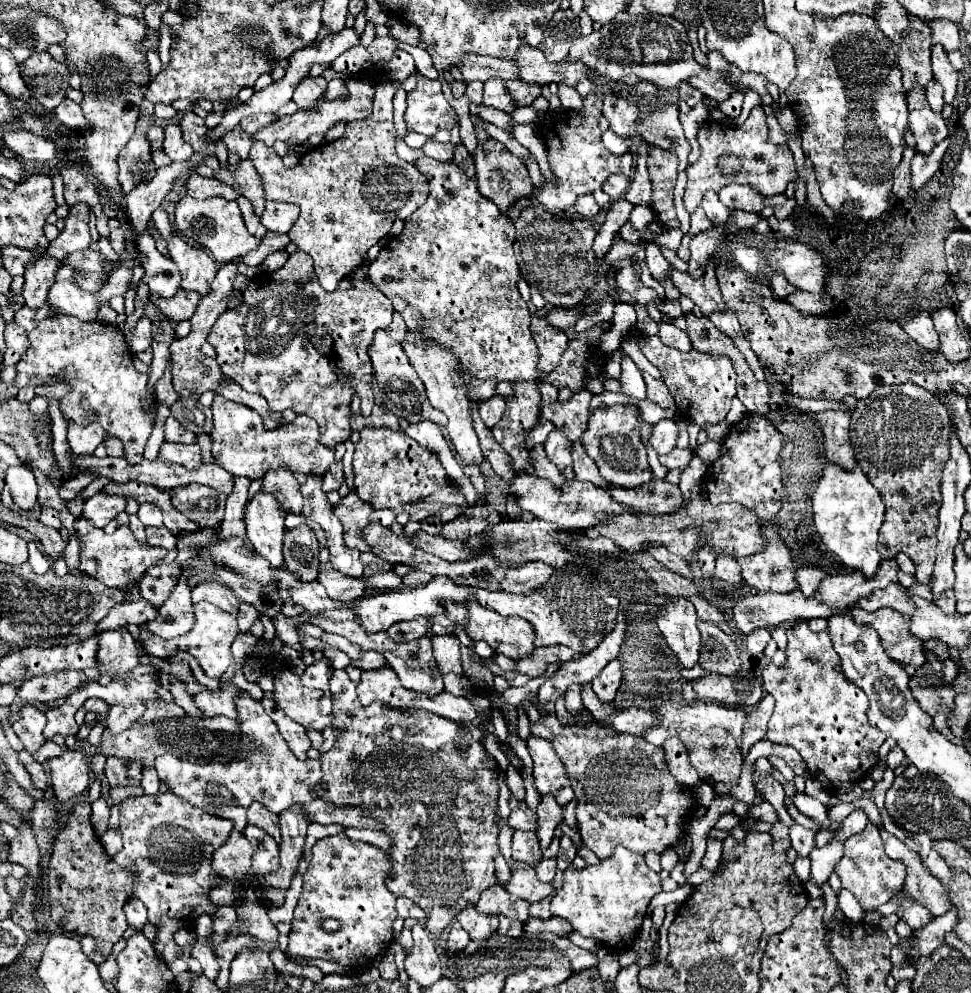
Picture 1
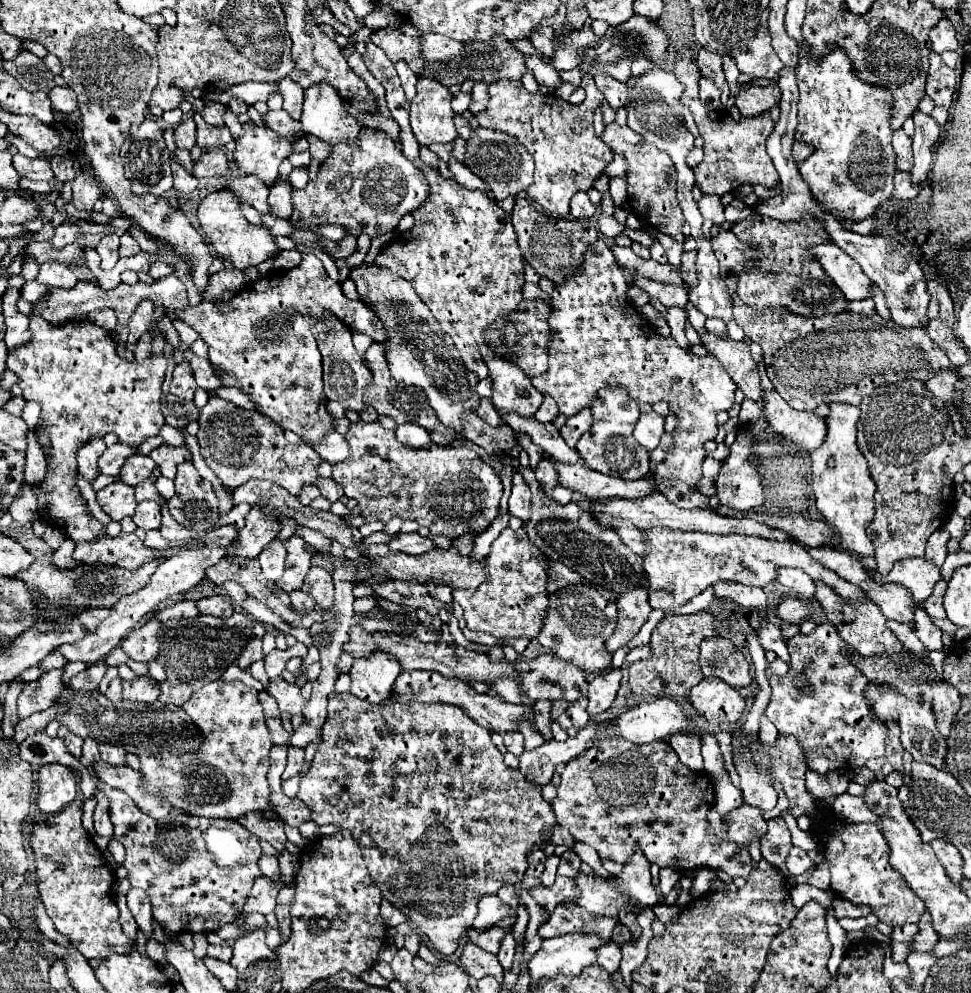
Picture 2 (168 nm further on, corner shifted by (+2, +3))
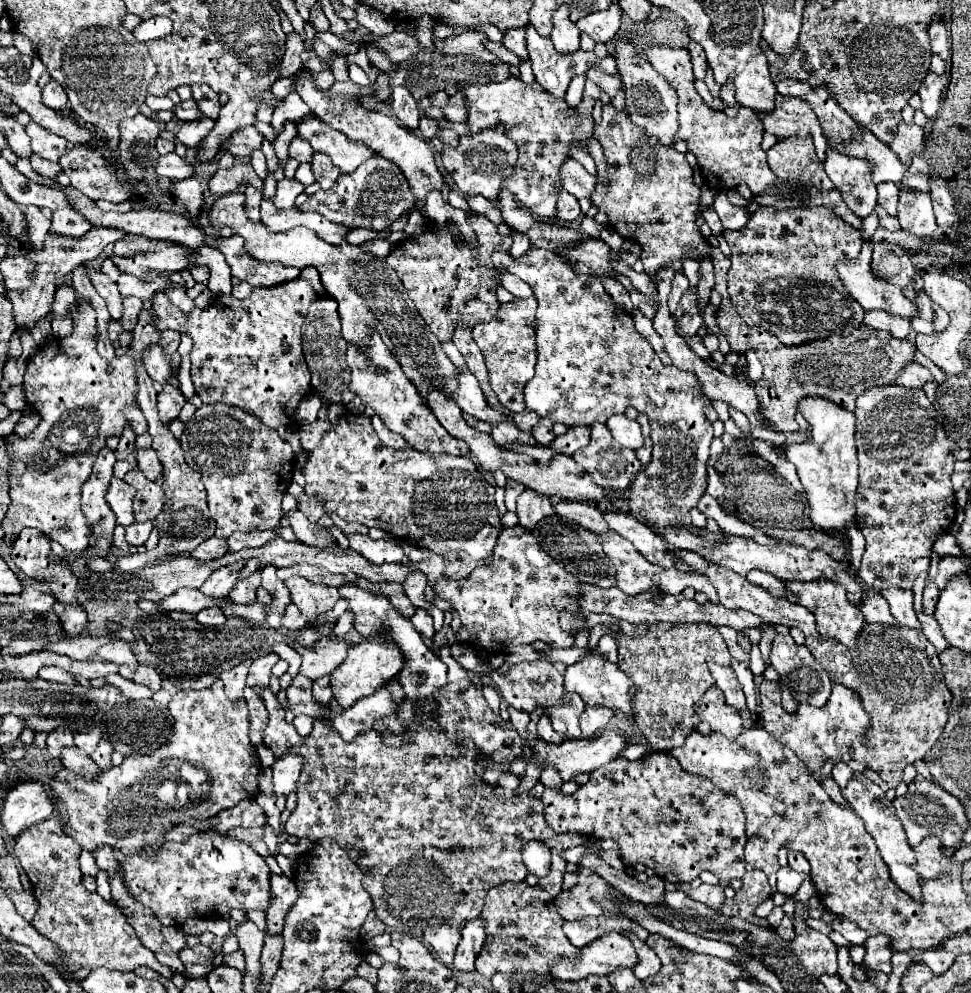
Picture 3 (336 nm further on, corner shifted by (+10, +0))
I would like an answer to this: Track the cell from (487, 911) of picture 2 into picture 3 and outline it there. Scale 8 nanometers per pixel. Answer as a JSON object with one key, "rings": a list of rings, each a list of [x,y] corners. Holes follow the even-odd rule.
{"rings":[[[482,916],[468,920],[462,928],[462,940],[456,948],[454,968],[474,970],[474,958],[482,950],[484,942],[486,942],[486,920]]]}

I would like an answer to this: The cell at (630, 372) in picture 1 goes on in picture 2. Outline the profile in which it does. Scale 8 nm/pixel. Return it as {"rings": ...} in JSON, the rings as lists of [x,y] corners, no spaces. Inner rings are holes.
{"rings":[[[606,387],[592,403],[592,415],[594,415],[594,423],[590,431],[586,431],[576,445],[576,451],[584,459],[584,463],[590,469],[610,477],[620,477],[630,481],[644,479],[650,473],[648,451],[642,449],[642,445],[638,445],[638,441],[634,441],[634,435],[632,435],[632,429],[640,417],[638,403],[626,397],[626,389]]]}

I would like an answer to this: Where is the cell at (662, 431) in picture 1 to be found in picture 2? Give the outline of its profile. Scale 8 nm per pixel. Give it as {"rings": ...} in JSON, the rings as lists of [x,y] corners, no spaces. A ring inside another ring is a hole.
{"rings":[[[650,411],[640,415],[636,427],[634,427],[634,439],[646,447],[648,451],[656,449],[660,443],[660,437],[664,435],[664,417]]]}

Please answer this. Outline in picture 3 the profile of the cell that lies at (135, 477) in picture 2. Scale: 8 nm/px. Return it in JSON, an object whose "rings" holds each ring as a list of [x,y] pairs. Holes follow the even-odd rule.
{"rings":[[[130,470],[124,476],[124,482],[132,484],[136,488],[136,496],[134,496],[136,520],[140,520],[140,522],[156,520],[156,516],[162,510],[162,504],[166,500],[164,490],[156,482],[150,482],[140,470]]]}

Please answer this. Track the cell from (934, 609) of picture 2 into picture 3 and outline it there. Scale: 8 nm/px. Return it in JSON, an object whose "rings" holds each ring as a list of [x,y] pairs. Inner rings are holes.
{"rings":[[[928,582],[926,584],[926,588],[924,588],[924,598],[922,598],[922,612],[924,614],[934,614],[934,606],[936,606],[936,602],[938,602],[938,588],[936,588],[936,584],[932,584],[932,582]]]}

